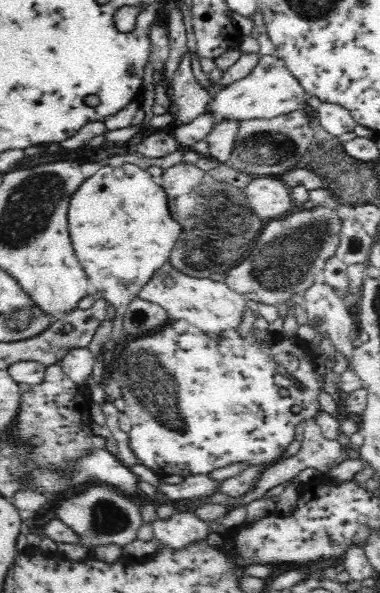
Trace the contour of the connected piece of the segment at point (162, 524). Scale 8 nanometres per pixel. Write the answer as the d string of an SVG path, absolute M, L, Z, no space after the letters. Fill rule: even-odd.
M177 510L168 518L158 517L151 525L155 539L162 546L180 548L188 543L207 539L210 534L207 523L195 512Z

